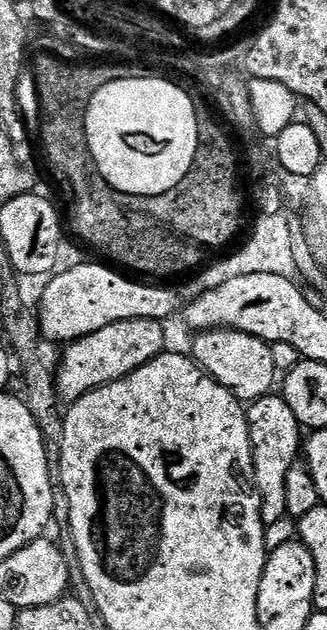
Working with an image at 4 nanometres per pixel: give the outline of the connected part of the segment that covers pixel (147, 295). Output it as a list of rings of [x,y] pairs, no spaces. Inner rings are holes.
[[[80,263],[69,271],[61,270],[47,280],[40,295],[38,316],[40,334],[45,340],[53,339],[59,345],[67,345],[74,339],[81,339],[106,325],[131,319],[158,319],[168,321],[172,314],[182,307],[180,295],[168,287],[155,287],[155,282],[141,281],[129,277],[119,270],[111,271],[100,263]],[[124,274],[124,275],[119,275]],[[132,278],[132,279],[127,279]]]

